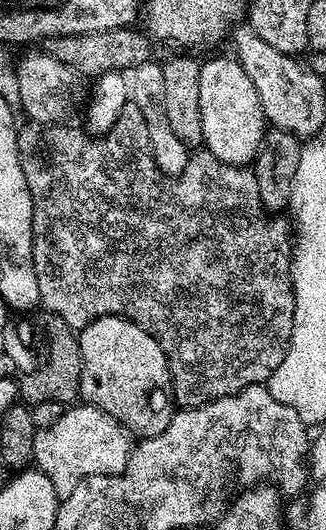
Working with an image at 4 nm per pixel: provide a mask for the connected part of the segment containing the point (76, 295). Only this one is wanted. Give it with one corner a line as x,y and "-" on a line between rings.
132,100
126,102
123,109
119,112
119,116
115,120
115,124
106,134
100,136
90,136
84,129
76,130
70,124
46,124
43,122
26,121
17,132
17,147
19,148
19,160
23,168
23,176
27,180
27,188
31,192
31,204
33,205
33,267
35,274
39,280
39,296
41,297
40,305
44,309
49,310
55,316
63,316
63,320
67,320
67,324
74,328
80,328
91,324
96,318
106,318
115,315
116,318
126,318
135,324
139,324
139,328
143,328
150,336
157,341
163,348
163,352
167,356
167,364
169,365
169,373
171,375
171,397
178,407
188,408
191,406
202,406
211,400
219,400
223,396
231,396
238,394
243,388
248,386
260,386
268,383
269,377
275,372
275,368
279,368
279,364
283,364
283,356
289,347
291,340
291,332
293,331
293,317
295,316
295,296
293,295
293,248
294,243
291,241
291,222
285,216
267,216
265,205
259,200
259,184
255,184
255,176
252,169
243,166
232,166
223,160
219,160
210,150
201,148
196,152
190,153
187,168
183,168
183,172
179,172
179,176
174,178
163,174
160,168
155,164
155,160
151,156
151,140
147,140
147,124
143,120
143,112
139,112

